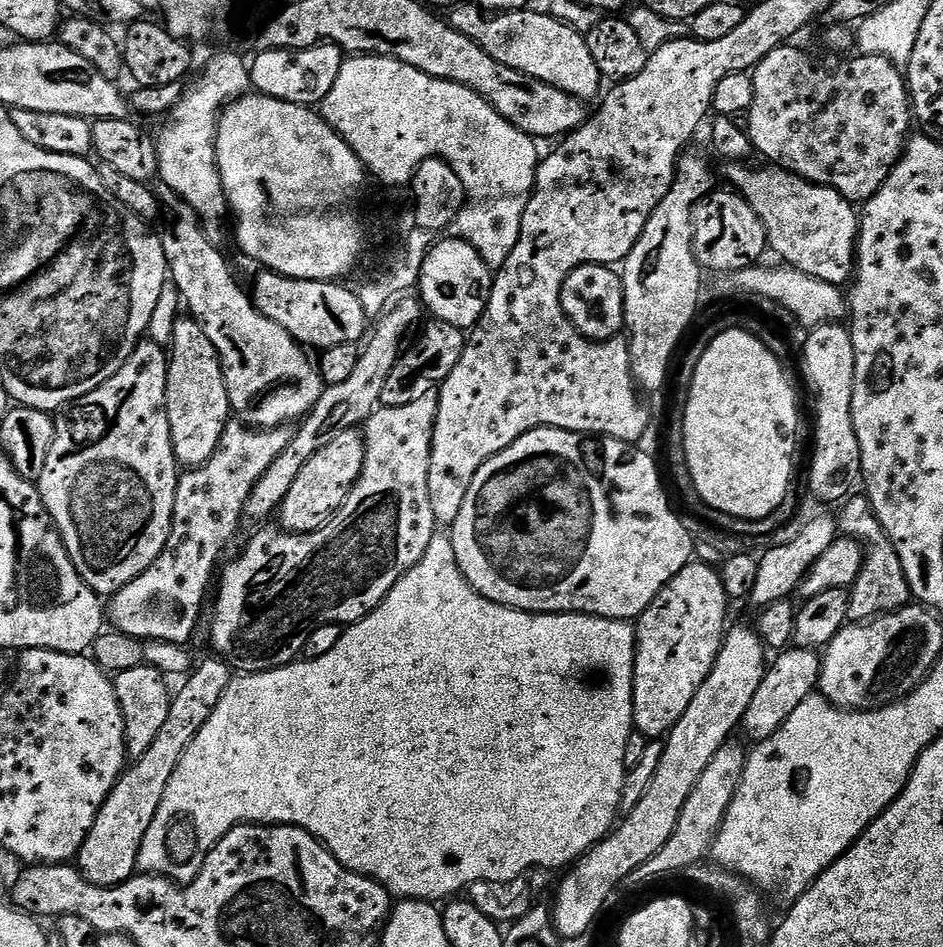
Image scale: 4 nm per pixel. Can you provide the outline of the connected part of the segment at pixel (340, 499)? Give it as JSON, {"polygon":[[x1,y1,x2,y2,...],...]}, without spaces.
{"polygon":[[359,427,342,430,331,442,326,442,306,466,302,466,298,478,294,478,294,486,290,486,290,494,278,509,279,527,285,532,299,534,313,532,328,523,332,516,346,502,346,498,354,490,364,469,365,433]]}

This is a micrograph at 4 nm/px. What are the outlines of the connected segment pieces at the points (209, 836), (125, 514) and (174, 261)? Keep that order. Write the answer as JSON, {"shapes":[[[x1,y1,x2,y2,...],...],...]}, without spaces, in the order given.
{"shapes":[[[437,534,433,536,430,546,426,546,426,554,422,554,420,561,393,586,390,594,380,605,369,616,363,616,357,624,349,624,344,628,342,638,338,638,338,646,334,646,334,650,322,654,322,658,314,658,313,660,300,658,294,664,287,664,269,672,240,674,230,682,230,686,226,690,226,694,222,694,214,714,210,714,206,726,202,726,202,730,198,730,194,742,190,742,186,754,182,754,182,762,178,762,178,770,174,770,174,774,166,786,166,794,158,806,158,814,154,818,154,822,150,822,150,830,146,830,146,838,142,838,142,846,138,850,137,869,144,874,159,874,175,878,180,882,189,879,190,873,193,871,191,862,184,860,179,868,176,865,176,856,172,853,172,848,176,848,180,844,179,838,172,836,172,824,196,824,196,856,197,861,200,862,208,857,212,847,237,824,292,824,295,828,306,830,315,840,320,841,342,867,348,868,352,872,361,872,363,876,371,876,373,880,383,884,393,897,406,900,444,902,457,894,463,893,476,880,511,881,514,874,527,873,529,865,533,864,547,865,554,870,560,867,560,869,563,869,565,866,579,860,585,852,589,852,599,840,604,839,612,831,617,823,618,815,616,816,616,812,621,811,620,799,622,798,622,786,626,775,624,751,626,750,626,742,634,730,632,722,632,687,634,686,635,661,636,629,629,621,584,616,581,612,519,612,517,608,507,608,501,604,490,602,468,585,468,579,464,577,458,562,454,558,451,535]],[[145,339,137,344,130,358,108,381,99,394,93,395,91,399,85,398,73,403,63,414,57,415,56,433,54,442,50,446,50,454,46,454,46,466,42,470,38,481,40,497,50,514,50,518,56,523,56,529,60,531,62,542,78,570,78,574,88,583,101,597,108,598,116,593,119,588,134,582,134,578,142,575,150,565,162,554,162,550,168,541,168,535,172,529,172,515,174,514,174,498,176,487,180,481,181,473,176,472,178,461,172,449,172,435,170,434,170,422,168,411,164,408,166,398,166,378,168,377,168,353,159,348,153,340]],[[180,212,174,213,159,238,162,250,166,250,170,282,180,291,183,307,192,311,191,319,203,324,206,338,214,342,233,409,238,416,240,412,243,423,261,430,279,428,295,416,303,417,311,412,326,387,319,367,278,322,270,322,257,310,251,295,240,289,221,249,212,245,203,229,190,220,184,220]]]}

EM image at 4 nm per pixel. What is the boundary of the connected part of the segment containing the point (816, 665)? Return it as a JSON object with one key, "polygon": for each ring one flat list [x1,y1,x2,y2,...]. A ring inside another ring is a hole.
{"polygon":[[799,646,789,647,781,651,776,661,767,665,762,686,758,686,758,694,750,698,750,706,742,721,742,732,752,739,752,742,768,740,781,726,802,706,807,696,817,691,820,683,821,657,811,648]]}

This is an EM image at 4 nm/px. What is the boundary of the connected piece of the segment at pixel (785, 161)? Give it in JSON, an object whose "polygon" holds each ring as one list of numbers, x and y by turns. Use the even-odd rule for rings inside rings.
{"polygon":[[796,46,770,50,766,58,751,73,754,82,754,102,746,113,746,131,753,149,765,156,765,161,787,168,794,176,838,190,847,200,863,202,871,198,891,174,893,166,906,151,909,139,908,116,910,97,901,69,884,56,856,54,853,60,844,58,836,69,827,68]]}

